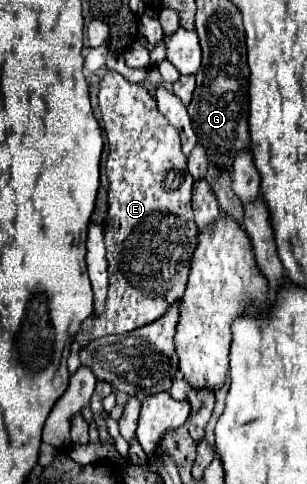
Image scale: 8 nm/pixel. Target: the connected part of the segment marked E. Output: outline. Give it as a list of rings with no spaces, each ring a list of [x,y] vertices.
[[[107,71],[101,79],[99,107],[103,131],[109,139],[109,157],[105,163],[109,179],[109,219],[105,223],[109,291],[103,313],[91,315],[75,335],[75,343],[81,349],[99,337],[127,333],[159,319],[177,297],[183,297],[199,233],[191,209],[193,177],[187,175],[187,157],[181,151],[177,129],[159,113],[155,97],[143,85],[129,83],[119,73]]]

